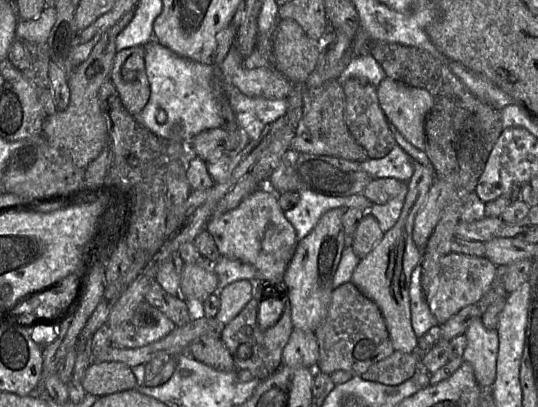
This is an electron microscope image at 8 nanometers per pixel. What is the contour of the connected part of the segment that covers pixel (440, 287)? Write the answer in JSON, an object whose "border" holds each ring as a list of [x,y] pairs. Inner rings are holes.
{"border":[[[450,252],[440,260],[440,269],[434,278],[426,301],[431,313],[439,325],[445,323],[462,308],[477,302],[489,290],[495,276],[497,266],[485,256],[478,257],[470,254]]]}

